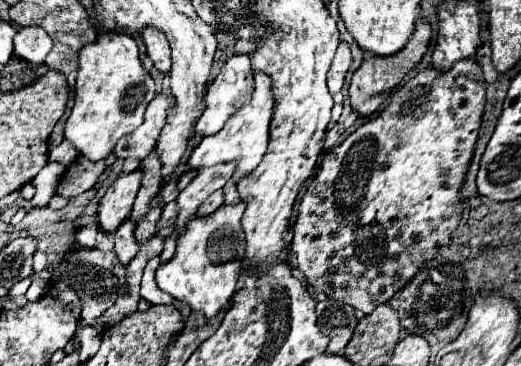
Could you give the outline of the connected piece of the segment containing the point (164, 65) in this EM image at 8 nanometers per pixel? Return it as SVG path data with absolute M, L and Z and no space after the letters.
M146 28L142 32L142 38L144 38L144 44L148 48L148 56L152 58L154 66L164 72L164 74L170 74L170 66L172 66L172 50L170 50L170 44L166 40L166 36L160 32L160 30L154 30L154 28Z

